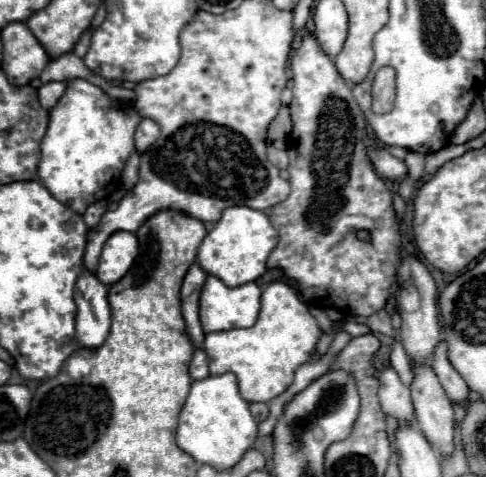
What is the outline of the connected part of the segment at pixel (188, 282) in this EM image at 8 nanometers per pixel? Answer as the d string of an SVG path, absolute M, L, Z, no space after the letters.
M193 264L189 272L185 274L183 286L181 286L181 306L183 306L183 318L187 324L187 332L195 344L201 344L205 334L199 324L199 292L203 288L203 280L207 278L207 272L199 268L199 264Z

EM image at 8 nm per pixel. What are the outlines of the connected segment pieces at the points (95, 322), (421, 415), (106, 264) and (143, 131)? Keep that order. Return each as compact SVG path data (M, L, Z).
M87 270L75 286L75 340L83 348L99 348L111 328L111 312L107 304L107 288Z
M411 362L413 368L413 382L411 382L411 400L415 408L415 422L417 428L427 436L427 440L437 446L439 454L449 454L453 450L453 426L455 426L455 416L453 416L453 406L447 400L447 394L443 392L443 386L439 384L435 372L431 366L423 364L417 366Z
M115 232L103 246L97 266L97 278L105 286L115 284L127 274L133 260L137 258L137 252L139 244L133 232Z
M143 118L141 124L137 126L137 132L135 132L135 148L137 148L137 152L143 154L157 138L159 138L159 126L153 120Z

